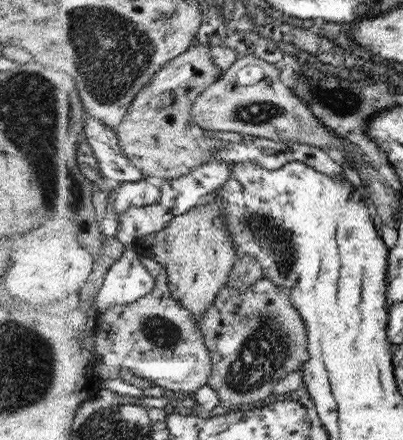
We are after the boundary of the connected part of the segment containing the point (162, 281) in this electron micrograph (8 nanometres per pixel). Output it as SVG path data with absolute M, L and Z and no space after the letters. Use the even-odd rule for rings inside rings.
M143 257L147 269L156 277L156 288L148 296L131 304L114 305L104 315L102 335L95 339L94 353L100 362L126 367L138 377L166 387L171 395L193 395L210 383L213 357L200 321L173 295L169 271L151 257Z

